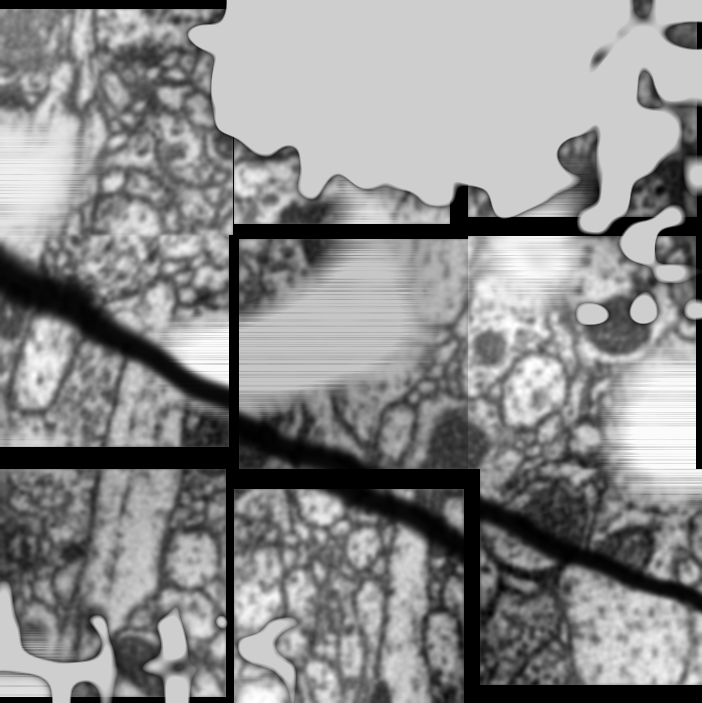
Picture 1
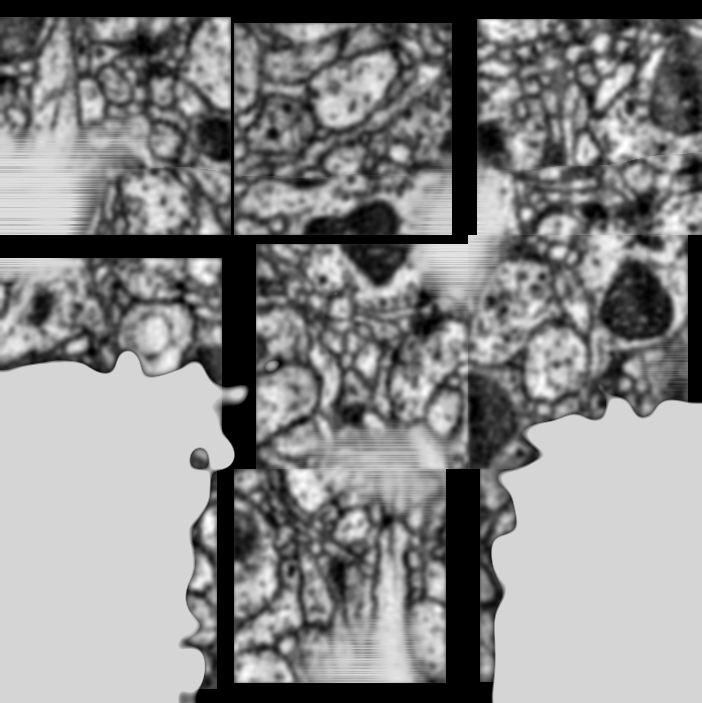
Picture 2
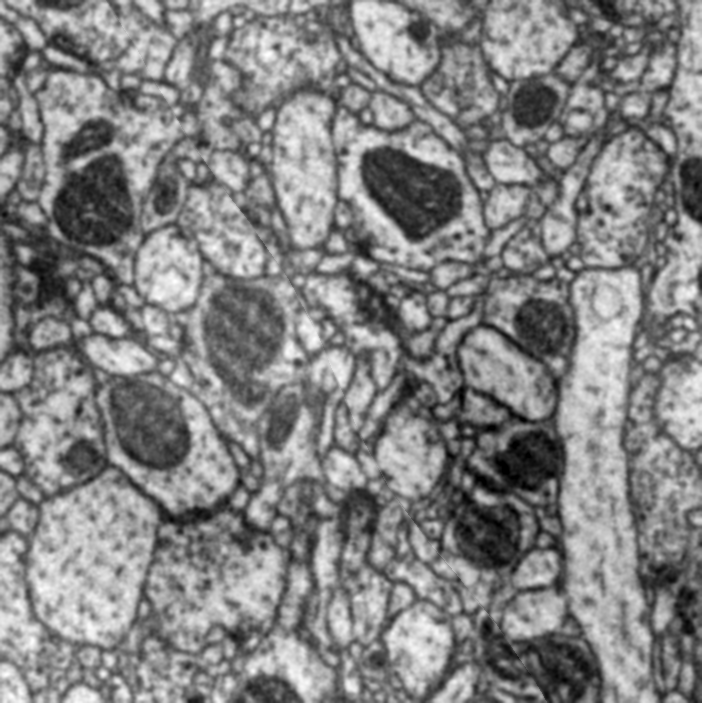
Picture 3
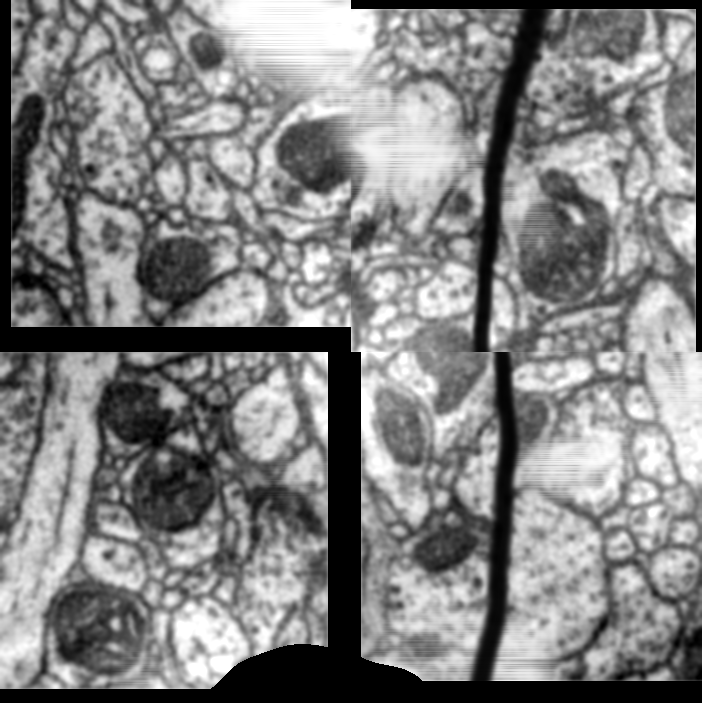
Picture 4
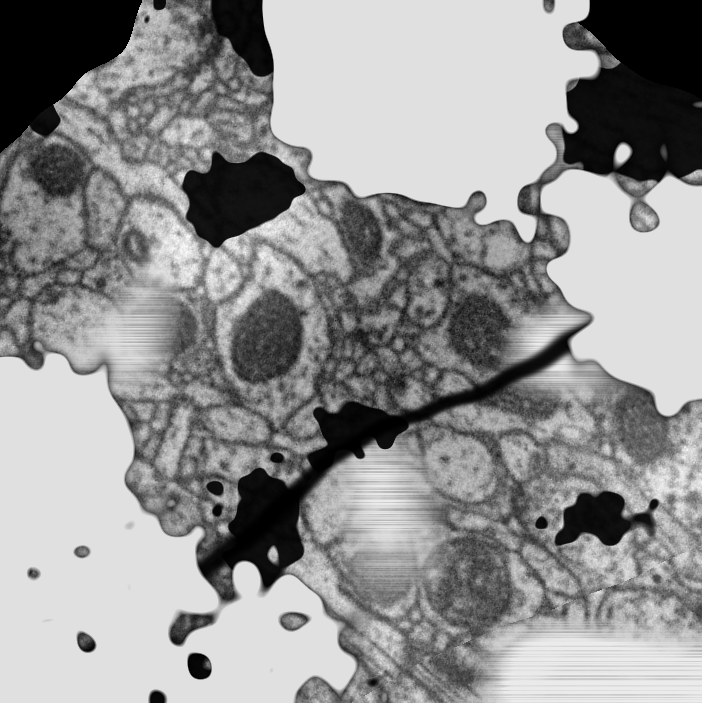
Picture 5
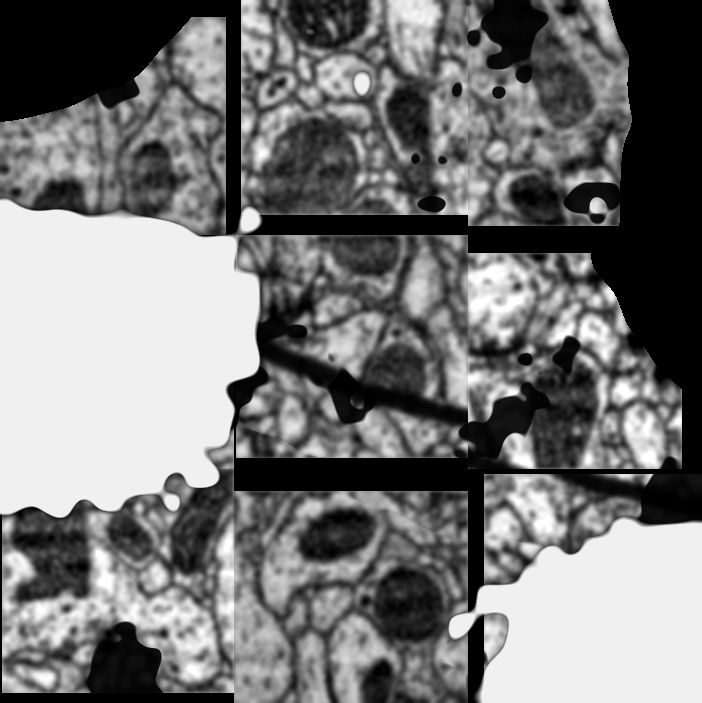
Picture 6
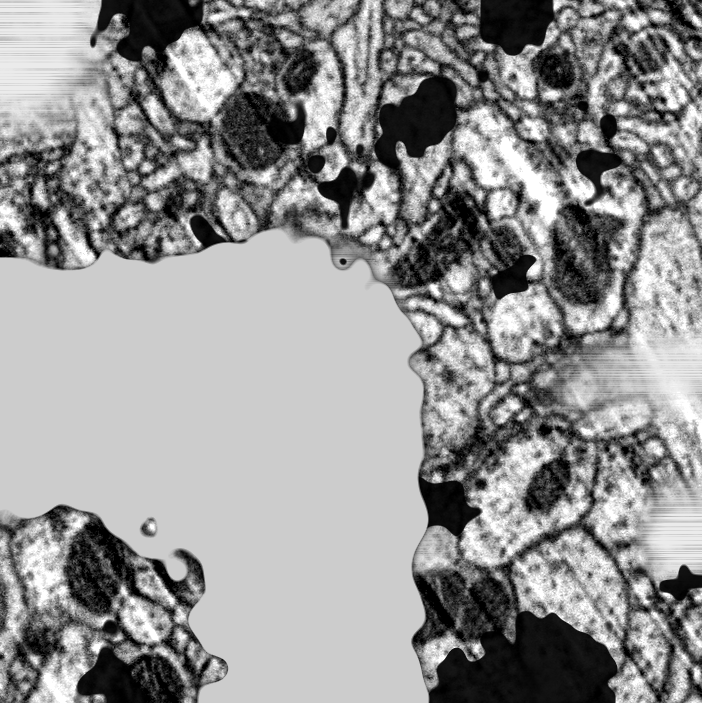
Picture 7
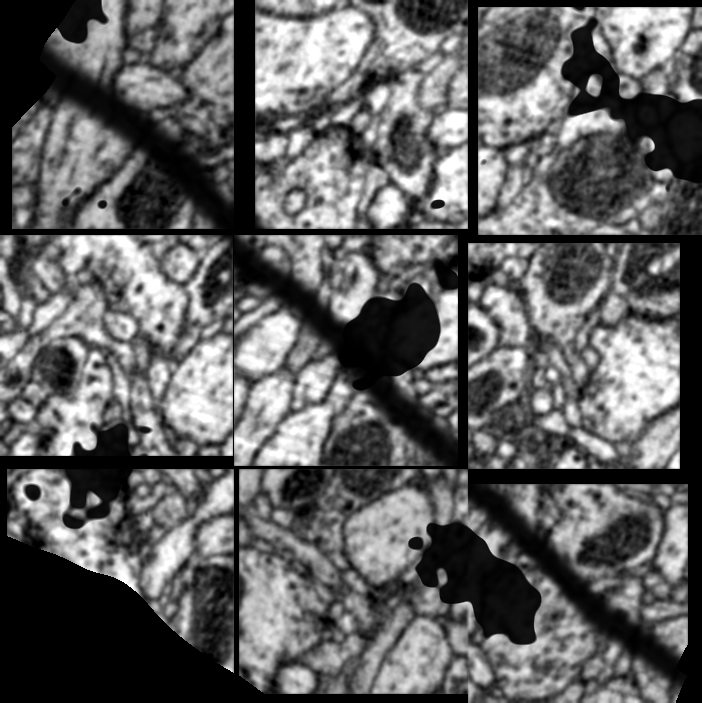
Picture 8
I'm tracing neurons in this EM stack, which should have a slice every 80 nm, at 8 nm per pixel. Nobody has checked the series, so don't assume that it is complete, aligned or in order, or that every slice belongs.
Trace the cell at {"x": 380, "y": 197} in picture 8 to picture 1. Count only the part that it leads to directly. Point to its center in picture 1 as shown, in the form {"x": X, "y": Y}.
{"x": 397, "y": 431}

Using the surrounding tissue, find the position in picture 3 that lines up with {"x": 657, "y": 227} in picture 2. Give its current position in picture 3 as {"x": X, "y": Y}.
{"x": 107, "y": 115}

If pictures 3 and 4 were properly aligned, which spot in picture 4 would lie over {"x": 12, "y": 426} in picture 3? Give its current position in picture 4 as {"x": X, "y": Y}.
{"x": 638, "y": 462}

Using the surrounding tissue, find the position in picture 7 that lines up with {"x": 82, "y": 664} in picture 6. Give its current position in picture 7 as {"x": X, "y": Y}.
{"x": 588, "y": 143}

